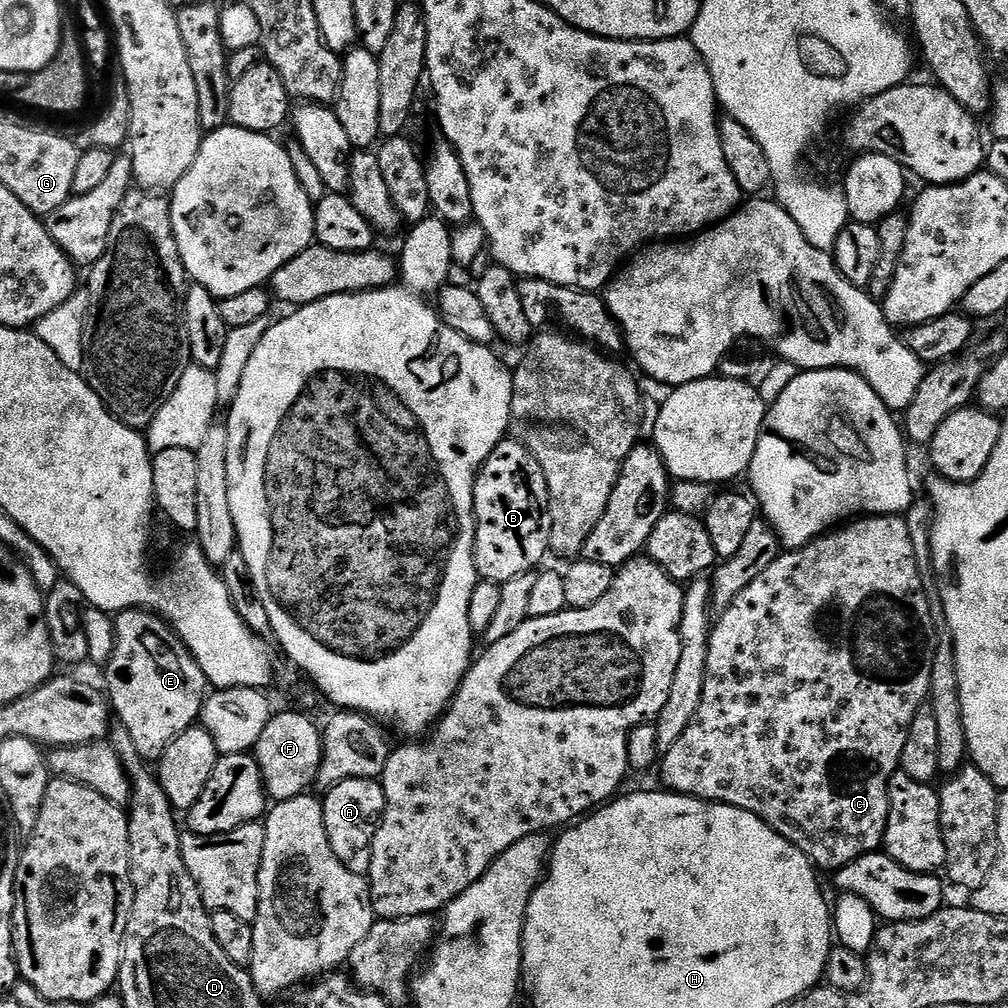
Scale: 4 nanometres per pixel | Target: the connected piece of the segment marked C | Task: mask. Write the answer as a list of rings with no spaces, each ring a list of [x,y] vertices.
[[[903,515],[869,516],[857,519],[847,526],[840,526],[835,530],[825,532],[824,535],[811,540],[806,546],[785,551],[777,560],[770,562],[769,568],[763,574],[758,574],[758,578],[754,578],[754,582],[750,582],[750,586],[746,586],[746,590],[742,590],[742,594],[738,594],[738,598],[734,598],[732,605],[723,609],[715,621],[712,637],[708,640],[706,690],[702,690],[702,703],[698,705],[698,714],[694,714],[694,722],[688,727],[686,734],[682,734],[678,738],[678,742],[674,742],[674,746],[670,746],[670,750],[663,753],[658,764],[660,780],[664,783],[661,785],[669,792],[678,793],[679,796],[693,796],[699,800],[710,800],[713,804],[729,804],[762,818],[775,832],[782,834],[782,838],[786,838],[791,844],[798,846],[798,850],[805,852],[812,860],[813,865],[820,870],[823,868],[835,870],[854,862],[854,858],[862,858],[862,854],[881,851],[886,834],[886,822],[888,821],[888,783],[900,767],[902,746],[906,746],[906,734],[910,730],[910,722],[914,722],[914,718],[920,713],[921,708],[925,707],[930,690],[930,666],[934,666],[937,637],[934,632],[932,636],[932,627],[934,627],[933,601],[928,600],[927,594],[924,593],[924,584],[926,584],[926,580],[920,574],[920,567],[914,554],[914,542],[910,542],[910,530],[906,526]]]

